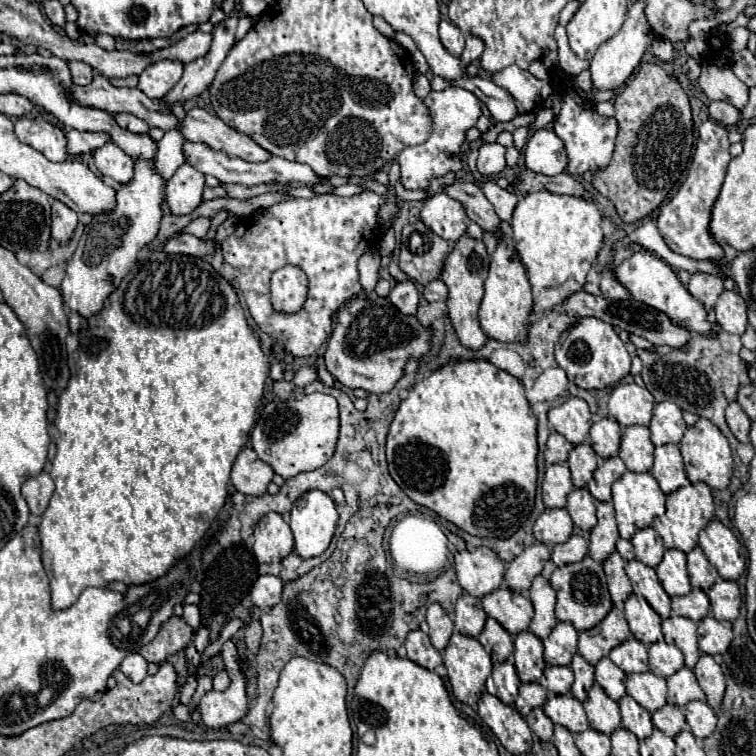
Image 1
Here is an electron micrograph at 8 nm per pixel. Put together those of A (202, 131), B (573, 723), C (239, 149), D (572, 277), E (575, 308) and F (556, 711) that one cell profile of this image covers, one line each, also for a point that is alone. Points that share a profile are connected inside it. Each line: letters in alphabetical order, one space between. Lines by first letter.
A C
B F
D
E

